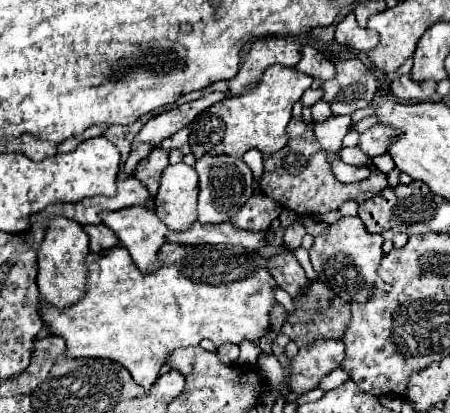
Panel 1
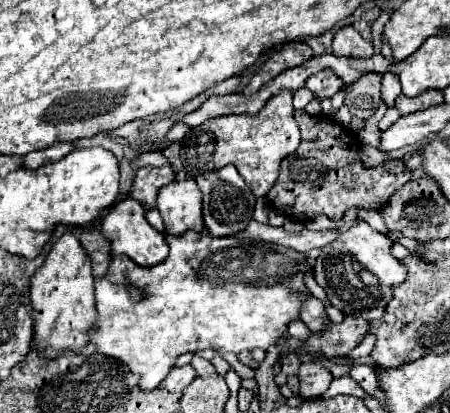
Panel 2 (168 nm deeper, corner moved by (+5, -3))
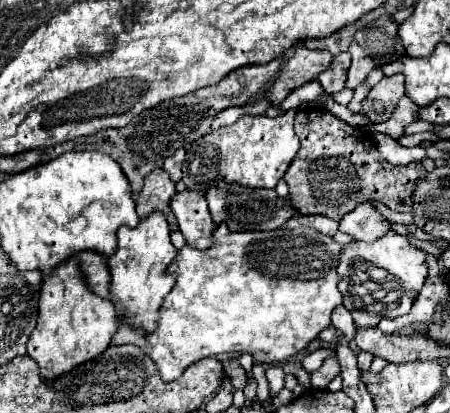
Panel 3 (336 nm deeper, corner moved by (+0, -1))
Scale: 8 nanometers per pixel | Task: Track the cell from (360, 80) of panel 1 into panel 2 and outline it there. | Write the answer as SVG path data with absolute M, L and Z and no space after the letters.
M368 72L368 74L362 74L356 82L342 86L342 92L346 94L344 104L350 108L352 116L362 120L372 116L372 112L378 108L378 102L380 102L380 82L382 82L382 74Z

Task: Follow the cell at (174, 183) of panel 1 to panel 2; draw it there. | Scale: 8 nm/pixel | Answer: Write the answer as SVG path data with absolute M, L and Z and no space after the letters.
M194 178L172 180L158 192L158 212L164 220L166 234L180 236L188 230L202 232L202 194Z

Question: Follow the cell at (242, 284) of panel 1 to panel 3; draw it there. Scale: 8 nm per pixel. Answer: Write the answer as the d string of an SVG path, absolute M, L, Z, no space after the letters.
M221 224L213 240L209 250L185 246L169 266L169 272L177 274L177 282L159 310L157 330L147 336L151 358L165 382L177 380L191 364L225 352L247 352L261 364L285 362L303 352L331 324L331 312L343 304L343 296L337 290L337 264L343 244L337 244L333 236L307 226L273 232L231 232L227 224Z

